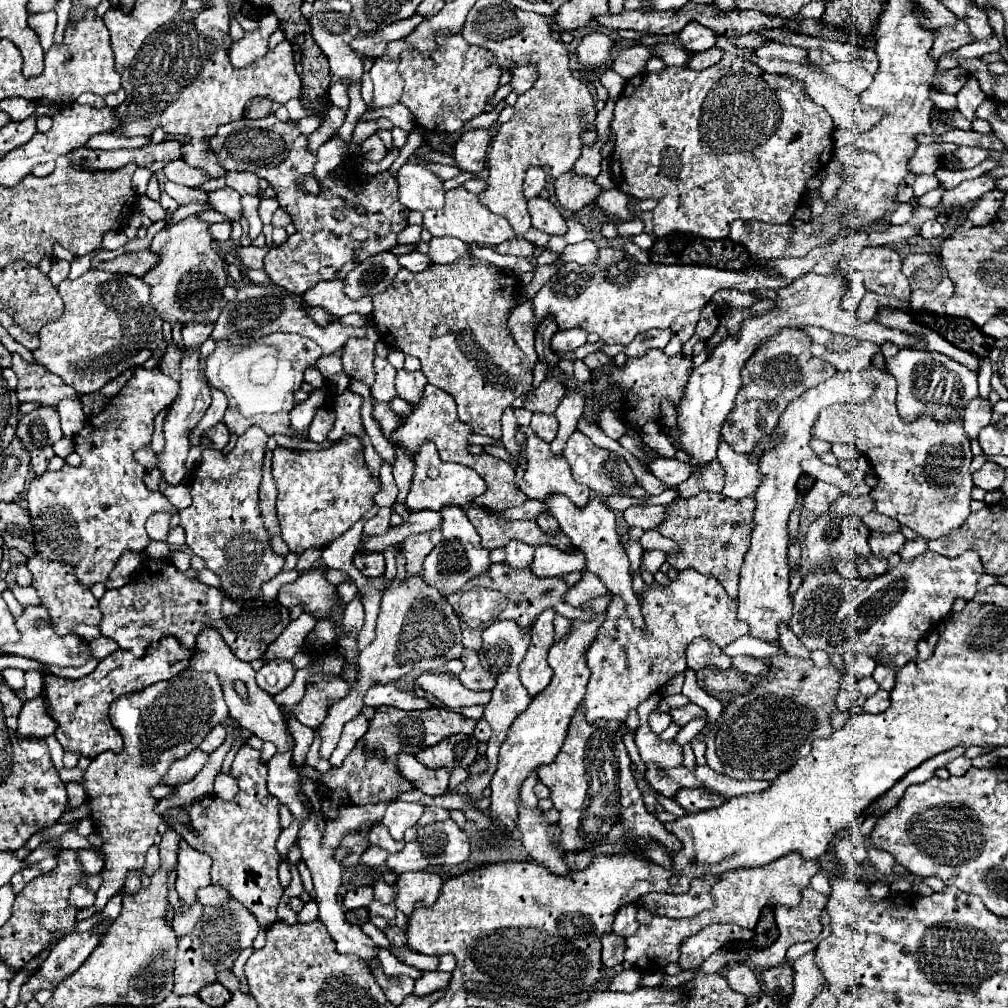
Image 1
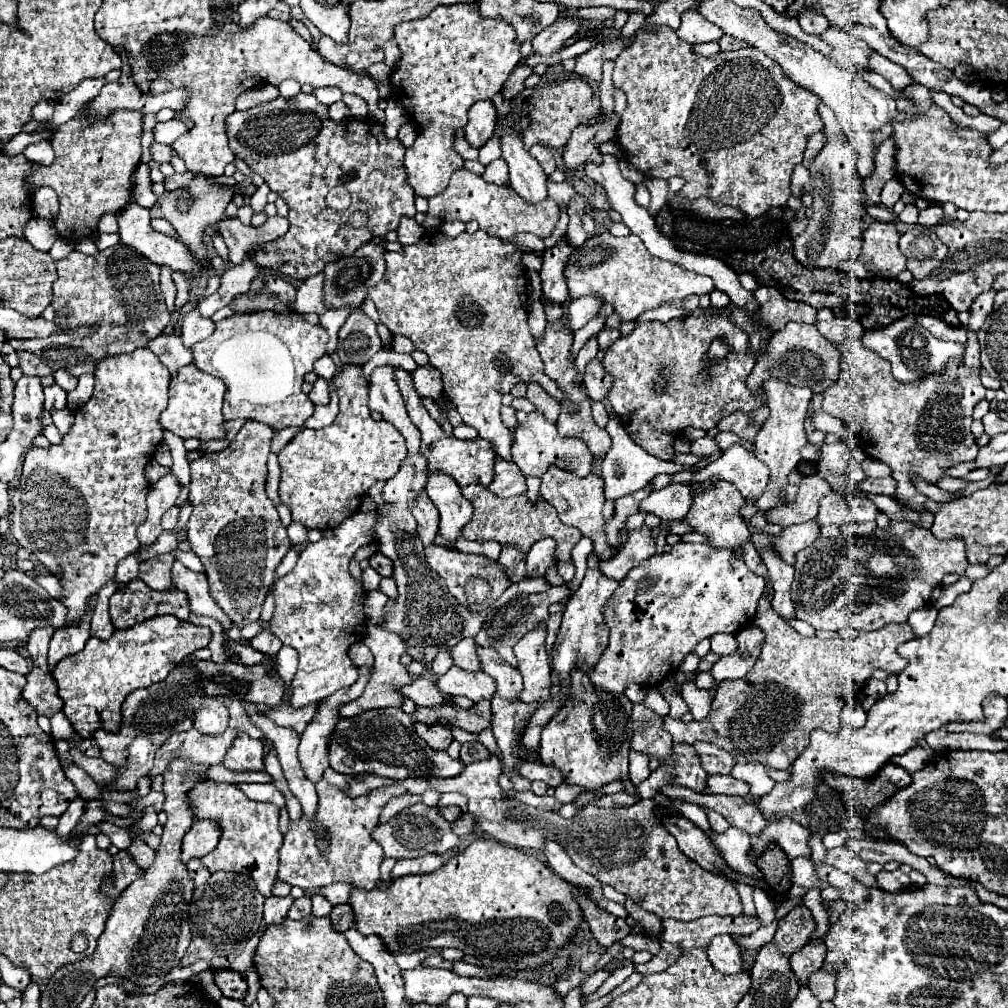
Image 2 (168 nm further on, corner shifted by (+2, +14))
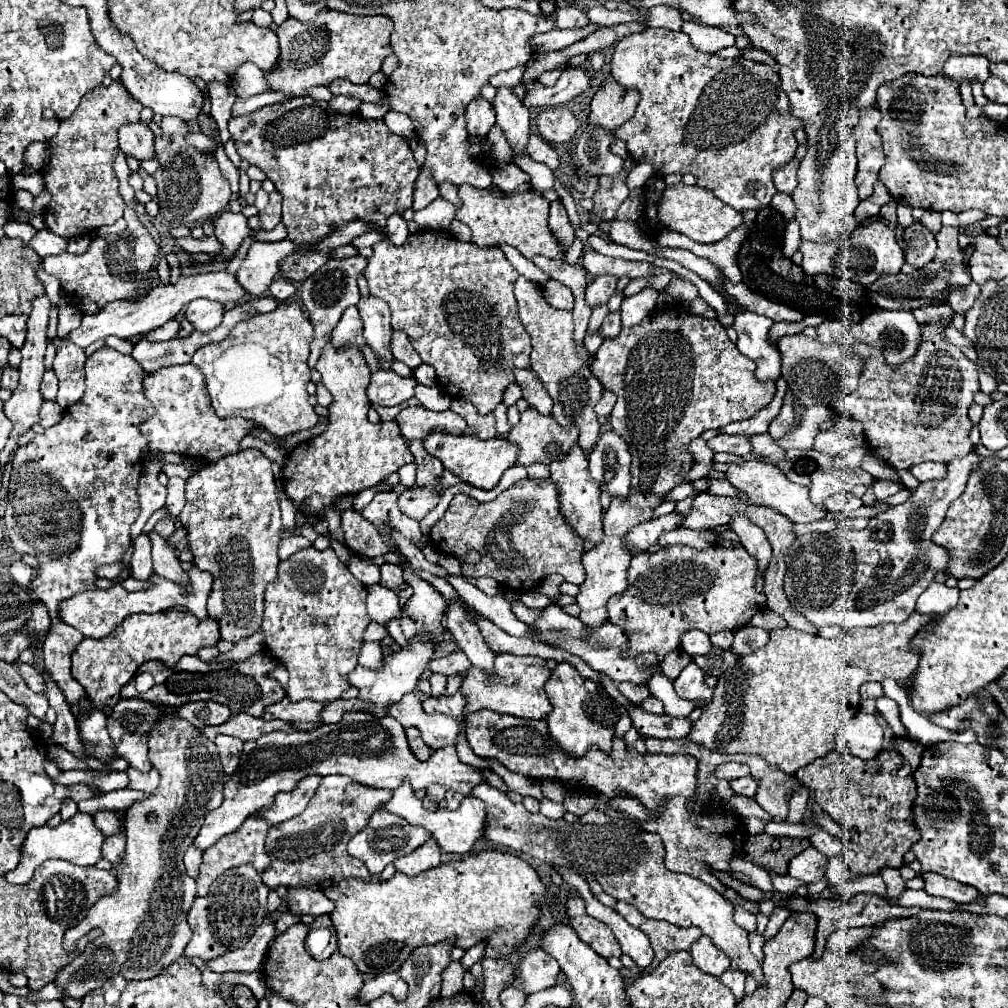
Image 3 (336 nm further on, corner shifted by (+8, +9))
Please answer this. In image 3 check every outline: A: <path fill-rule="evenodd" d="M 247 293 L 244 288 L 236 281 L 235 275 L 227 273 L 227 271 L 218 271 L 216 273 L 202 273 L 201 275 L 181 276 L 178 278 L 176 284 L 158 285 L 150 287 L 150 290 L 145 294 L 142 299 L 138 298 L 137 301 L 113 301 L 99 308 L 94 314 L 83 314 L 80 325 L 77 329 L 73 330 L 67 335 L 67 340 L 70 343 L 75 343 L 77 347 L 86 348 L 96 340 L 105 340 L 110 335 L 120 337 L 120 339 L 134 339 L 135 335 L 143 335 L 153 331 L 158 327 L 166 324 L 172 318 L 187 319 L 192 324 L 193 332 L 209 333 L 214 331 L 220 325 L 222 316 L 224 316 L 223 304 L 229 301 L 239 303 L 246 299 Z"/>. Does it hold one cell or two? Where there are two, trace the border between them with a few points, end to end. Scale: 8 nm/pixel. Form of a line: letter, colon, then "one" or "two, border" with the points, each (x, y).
A: two, border (223, 303), (198, 297), (181, 311), (181, 315)

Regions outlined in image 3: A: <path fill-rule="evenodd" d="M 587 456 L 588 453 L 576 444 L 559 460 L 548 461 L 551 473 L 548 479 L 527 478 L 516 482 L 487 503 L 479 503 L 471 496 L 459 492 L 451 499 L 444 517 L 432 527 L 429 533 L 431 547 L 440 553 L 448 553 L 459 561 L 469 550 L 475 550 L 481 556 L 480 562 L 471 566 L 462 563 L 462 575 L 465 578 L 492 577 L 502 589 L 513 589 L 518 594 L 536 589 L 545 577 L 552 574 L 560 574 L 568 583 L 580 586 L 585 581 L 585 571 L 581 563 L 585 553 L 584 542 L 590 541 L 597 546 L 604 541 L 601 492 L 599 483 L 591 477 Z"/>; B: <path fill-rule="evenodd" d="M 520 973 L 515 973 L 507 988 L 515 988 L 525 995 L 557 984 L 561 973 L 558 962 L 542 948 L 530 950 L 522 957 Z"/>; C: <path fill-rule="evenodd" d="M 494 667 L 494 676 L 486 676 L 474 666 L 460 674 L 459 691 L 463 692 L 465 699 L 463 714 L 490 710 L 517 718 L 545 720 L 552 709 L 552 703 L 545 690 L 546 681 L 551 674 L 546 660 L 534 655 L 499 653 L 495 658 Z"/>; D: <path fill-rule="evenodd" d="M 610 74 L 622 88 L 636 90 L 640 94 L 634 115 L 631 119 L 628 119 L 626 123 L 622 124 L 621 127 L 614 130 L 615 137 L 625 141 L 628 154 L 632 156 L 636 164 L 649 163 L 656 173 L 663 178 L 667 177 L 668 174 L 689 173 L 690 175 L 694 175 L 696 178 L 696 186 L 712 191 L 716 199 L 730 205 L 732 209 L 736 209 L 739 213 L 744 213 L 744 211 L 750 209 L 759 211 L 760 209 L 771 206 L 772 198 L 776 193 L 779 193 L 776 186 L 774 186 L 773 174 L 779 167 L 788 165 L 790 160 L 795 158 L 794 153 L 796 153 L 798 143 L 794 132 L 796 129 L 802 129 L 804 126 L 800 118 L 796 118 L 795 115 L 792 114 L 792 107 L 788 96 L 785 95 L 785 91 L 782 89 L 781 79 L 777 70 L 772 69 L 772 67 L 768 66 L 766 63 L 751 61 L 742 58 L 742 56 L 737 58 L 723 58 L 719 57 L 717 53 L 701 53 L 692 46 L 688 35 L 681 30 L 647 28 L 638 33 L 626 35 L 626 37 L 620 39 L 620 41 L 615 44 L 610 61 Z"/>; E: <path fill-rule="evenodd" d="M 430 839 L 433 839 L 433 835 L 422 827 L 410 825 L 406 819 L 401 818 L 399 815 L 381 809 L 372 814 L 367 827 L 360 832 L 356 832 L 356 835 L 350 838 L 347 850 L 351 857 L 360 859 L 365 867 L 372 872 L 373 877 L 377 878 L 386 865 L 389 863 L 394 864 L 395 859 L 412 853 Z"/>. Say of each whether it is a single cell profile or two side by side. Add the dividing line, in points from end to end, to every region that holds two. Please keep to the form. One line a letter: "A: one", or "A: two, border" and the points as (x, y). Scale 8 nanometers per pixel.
A: two, border (548, 478), (555, 487), (560, 515), (583, 542)
B: one
C: one
D: one
E: one

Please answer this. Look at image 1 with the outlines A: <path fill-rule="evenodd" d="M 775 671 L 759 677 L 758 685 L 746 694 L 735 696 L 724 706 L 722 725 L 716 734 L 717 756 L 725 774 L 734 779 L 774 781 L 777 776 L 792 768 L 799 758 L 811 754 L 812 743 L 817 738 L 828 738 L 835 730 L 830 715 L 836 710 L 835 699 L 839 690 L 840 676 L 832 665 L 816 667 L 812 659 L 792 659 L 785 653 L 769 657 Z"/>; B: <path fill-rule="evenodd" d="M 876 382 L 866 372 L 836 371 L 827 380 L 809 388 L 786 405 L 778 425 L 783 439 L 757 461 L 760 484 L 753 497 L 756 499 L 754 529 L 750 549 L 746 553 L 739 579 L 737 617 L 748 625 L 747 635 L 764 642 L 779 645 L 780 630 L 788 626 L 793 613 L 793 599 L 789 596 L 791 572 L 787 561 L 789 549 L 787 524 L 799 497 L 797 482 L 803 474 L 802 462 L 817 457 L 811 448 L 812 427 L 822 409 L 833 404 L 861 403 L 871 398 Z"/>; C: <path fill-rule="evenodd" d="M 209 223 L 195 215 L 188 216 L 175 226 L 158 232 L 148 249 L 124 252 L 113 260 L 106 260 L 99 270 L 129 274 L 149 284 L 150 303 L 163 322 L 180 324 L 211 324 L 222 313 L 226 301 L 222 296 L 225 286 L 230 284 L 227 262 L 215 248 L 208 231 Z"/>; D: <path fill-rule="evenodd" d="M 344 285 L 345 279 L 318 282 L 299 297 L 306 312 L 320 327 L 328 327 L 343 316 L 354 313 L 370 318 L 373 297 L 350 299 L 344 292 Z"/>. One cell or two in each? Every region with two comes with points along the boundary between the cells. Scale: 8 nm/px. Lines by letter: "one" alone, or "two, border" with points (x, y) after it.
A: one
B: one
C: two, border (148, 248), (156, 257), (156, 262), (140, 277)
D: two, border (305, 306), (319, 305), (327, 309), (338, 319)

